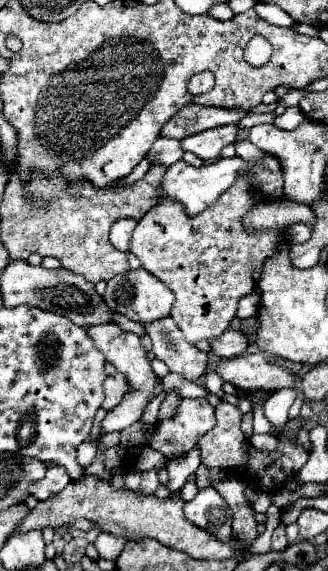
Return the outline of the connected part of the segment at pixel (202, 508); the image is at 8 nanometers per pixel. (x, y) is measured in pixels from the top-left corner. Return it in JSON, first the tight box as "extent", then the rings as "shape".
{"extent":[183,489,231,539],"shape":[[[201,489],[193,501],[185,503],[183,513],[193,525],[217,535],[219,539],[231,537],[231,509],[215,489]]]}

